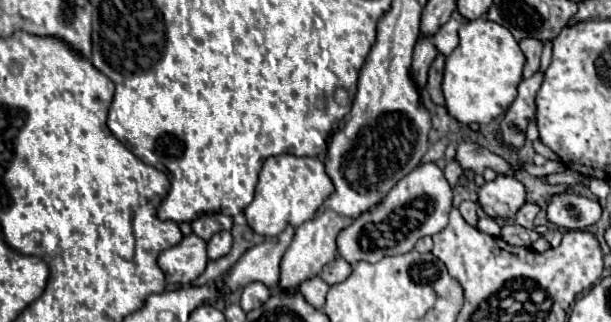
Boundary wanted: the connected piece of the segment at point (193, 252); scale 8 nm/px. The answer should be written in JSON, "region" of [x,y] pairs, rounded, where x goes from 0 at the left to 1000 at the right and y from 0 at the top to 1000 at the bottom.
{"region":[[[306,730],[300,748],[264,786],[260,829],[270,848],[273,879],[309,885],[339,829],[339,755],[322,730]]]}

